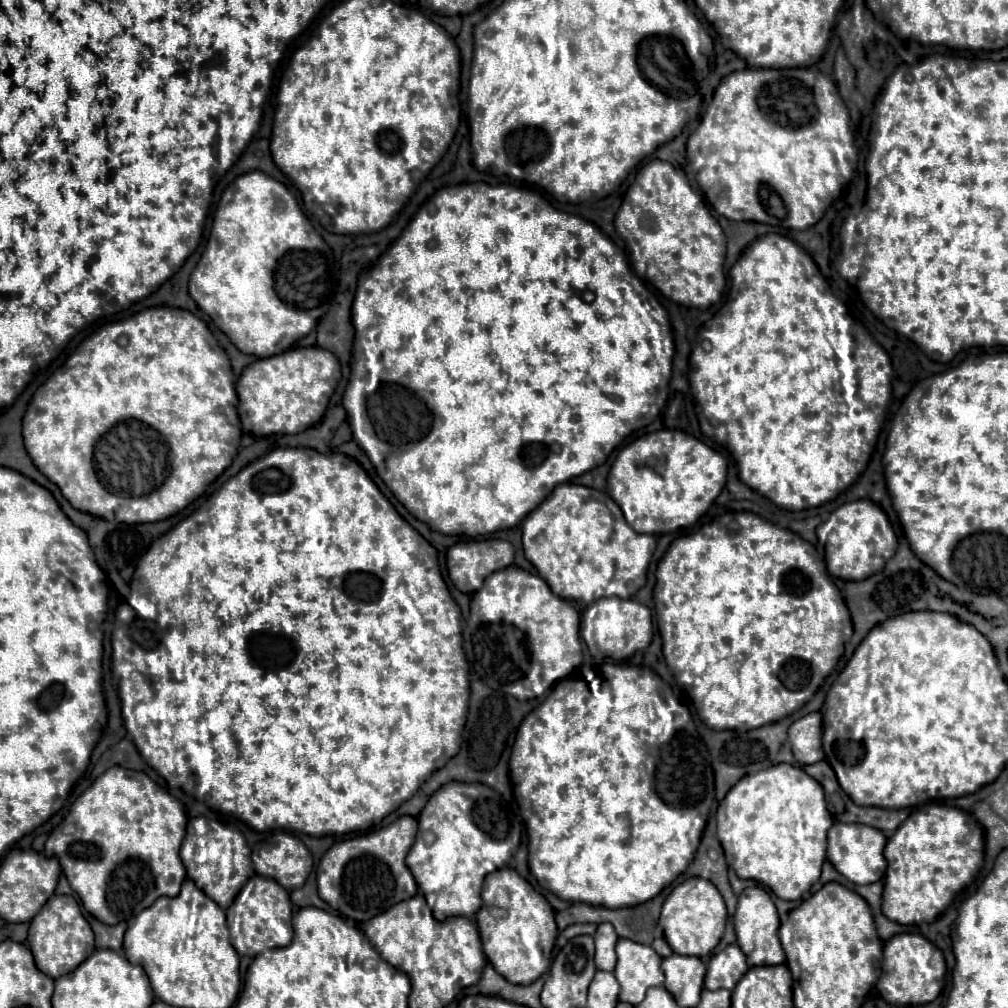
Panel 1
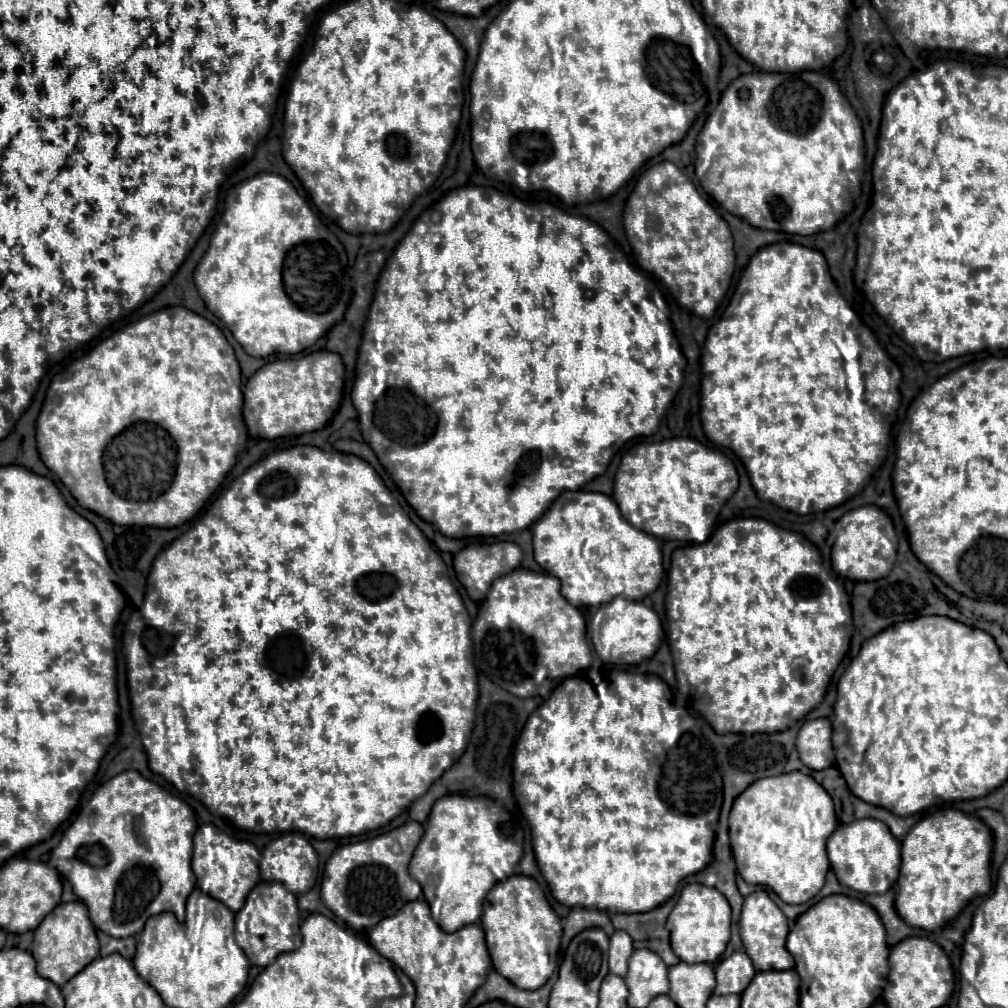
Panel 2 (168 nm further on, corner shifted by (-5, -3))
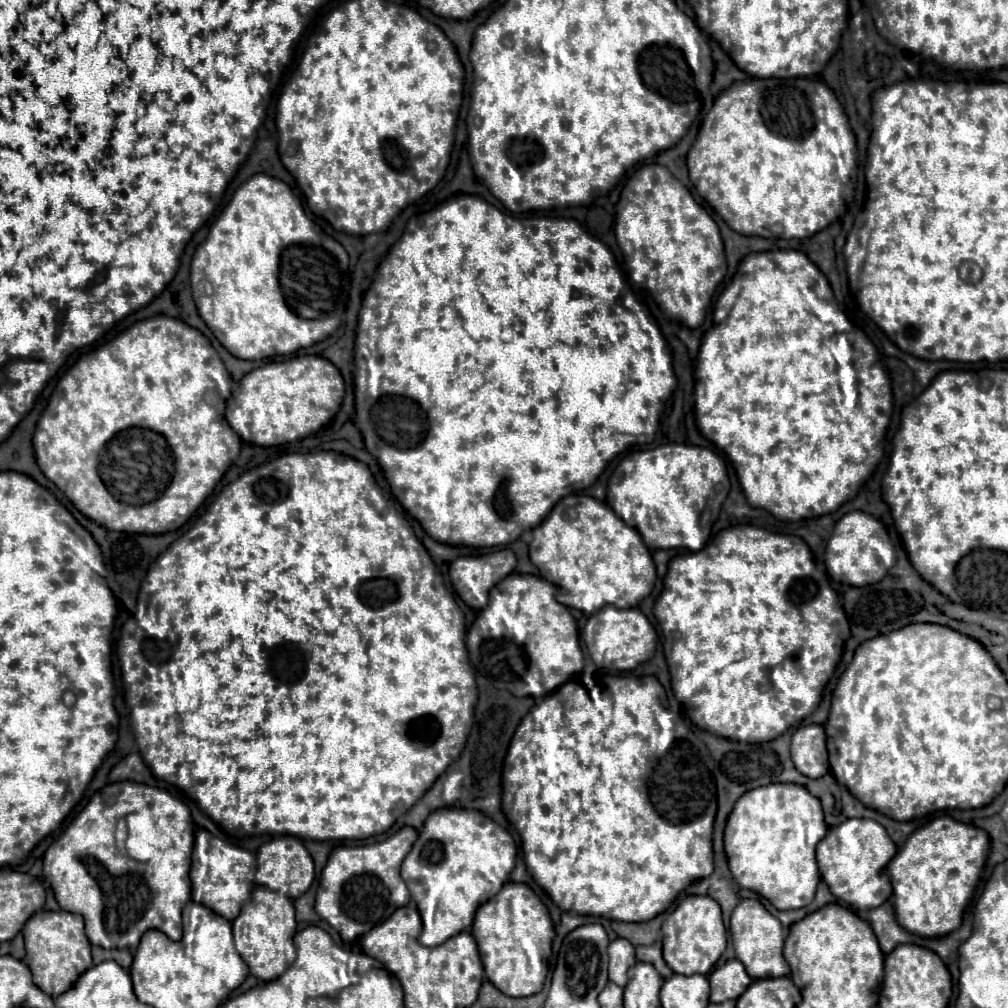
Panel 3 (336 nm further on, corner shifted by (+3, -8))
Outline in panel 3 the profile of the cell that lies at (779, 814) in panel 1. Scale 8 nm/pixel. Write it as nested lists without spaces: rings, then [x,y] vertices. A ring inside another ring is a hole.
[[[768,784],[764,788],[754,788],[736,802],[734,810],[728,816],[728,824],[724,830],[724,850],[730,872],[742,888],[760,894],[778,910],[794,910],[808,906],[814,900],[814,892],[820,882],[816,844],[826,836],[826,832],[828,826],[824,822],[820,800],[812,796],[804,786]]]

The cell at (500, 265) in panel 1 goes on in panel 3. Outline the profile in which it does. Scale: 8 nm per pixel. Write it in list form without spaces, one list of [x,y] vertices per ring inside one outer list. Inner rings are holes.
[[[472,194],[456,195],[440,203],[430,212],[415,215],[408,220],[404,234],[390,248],[388,256],[384,258],[384,264],[378,266],[376,278],[362,300],[354,365],[356,426],[364,436],[366,450],[382,466],[390,482],[392,494],[434,540],[450,546],[472,546],[472,548],[488,548],[488,546],[514,542],[520,536],[514,532],[536,528],[550,514],[550,510],[560,498],[580,490],[580,488],[568,488],[570,484],[572,486],[582,484],[588,488],[596,482],[596,478],[602,474],[606,464],[616,454],[636,444],[646,444],[646,442],[650,444],[656,434],[662,404],[670,398],[676,386],[676,376],[672,380],[670,372],[672,370],[670,350],[656,322],[652,320],[648,310],[636,300],[626,278],[622,278],[614,262],[614,256],[610,254],[606,244],[590,238],[576,220],[534,218],[534,216],[514,218],[500,212],[496,206],[488,204],[480,196]]]

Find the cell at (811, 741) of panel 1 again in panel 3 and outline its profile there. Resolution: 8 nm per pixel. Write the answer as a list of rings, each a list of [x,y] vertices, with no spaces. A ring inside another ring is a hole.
[[[820,724],[802,726],[792,736],[792,762],[808,778],[822,778],[828,766],[826,734]]]

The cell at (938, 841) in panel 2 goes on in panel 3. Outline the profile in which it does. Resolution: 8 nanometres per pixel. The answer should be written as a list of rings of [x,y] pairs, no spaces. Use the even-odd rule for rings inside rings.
[[[940,816],[916,830],[886,866],[894,888],[894,906],[900,926],[924,938],[946,936],[962,924],[962,912],[980,881],[990,850],[982,828]]]

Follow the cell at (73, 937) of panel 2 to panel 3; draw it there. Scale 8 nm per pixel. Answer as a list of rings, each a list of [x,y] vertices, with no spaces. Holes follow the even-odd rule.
[[[64,910],[36,912],[24,926],[22,934],[26,942],[24,964],[30,968],[34,984],[54,998],[70,990],[76,980],[92,966],[90,942],[84,934],[84,918],[78,914],[70,914]]]

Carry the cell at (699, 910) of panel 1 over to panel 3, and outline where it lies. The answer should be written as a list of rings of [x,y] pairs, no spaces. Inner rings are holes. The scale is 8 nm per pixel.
[[[686,896],[662,924],[662,934],[664,960],[676,974],[708,974],[726,950],[726,928],[722,922],[722,912],[716,900],[710,896]]]

